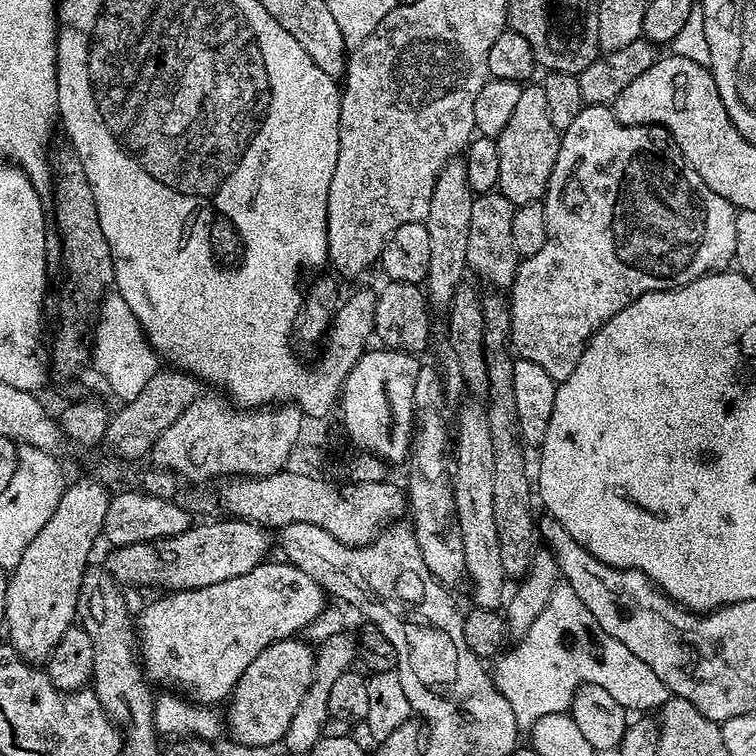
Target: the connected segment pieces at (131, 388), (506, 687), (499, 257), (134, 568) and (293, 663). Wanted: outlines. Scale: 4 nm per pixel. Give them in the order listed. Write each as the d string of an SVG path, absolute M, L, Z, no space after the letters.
M119 294L105 295L98 305L98 319L90 336L90 364L112 387L114 395L124 396L120 398L142 394L146 382L150 382L158 370L158 357L152 344L145 338L140 323L130 314L130 308Z
M566 582L556 585L556 589L550 594L550 600L546 602L545 609L538 618L534 619L534 624L524 636L512 645L514 645L512 649L509 647L495 661L497 664L496 668L494 667L494 679L502 698L510 702L510 710L514 710L516 724L522 730L532 729L534 722L538 718L544 718L546 714L568 712L572 707L572 693L580 687L582 682L602 686L602 690L606 690L606 694L610 694L614 702L623 704L628 710L632 708L652 710L669 699L668 688L654 674L654 670L650 670L650 666L646 666L642 658L630 654L630 650L626 650L626 646L618 642L618 638L610 638L610 634L606 634L606 630L598 626L598 618L594 618L594 614L586 610L582 598L578 598L578 594L574 594L574 590Z
M499 190L473 195L472 205L470 206L470 238L466 242L466 262L471 271L476 271L486 283L493 284L496 287L493 289L496 290L502 290L498 288L511 289L516 277L516 269L519 268L522 259L514 250L514 242L510 231L510 225L514 222L515 213L516 208Z
M223 519L212 520L209 524L193 523L182 534L168 537L159 546L150 543L113 547L106 561L107 570L121 586L137 584L140 588L148 588L157 584L160 590L174 592L214 586L214 582L238 578L238 574L250 574L250 570L269 559L269 533L251 520Z
M304 638L279 640L266 646L266 650L246 666L246 674L239 678L229 697L228 714L224 716L227 735L229 732L238 745L246 748L264 748L283 741L294 712L312 685L315 661L313 645Z

